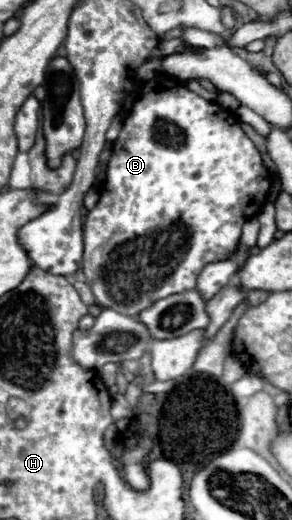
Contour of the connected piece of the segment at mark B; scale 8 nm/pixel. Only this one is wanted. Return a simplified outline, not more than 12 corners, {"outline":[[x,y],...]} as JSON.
{"outline":[[142,92],[84,224],[138,316],[232,256],[272,184],[238,116]]}

